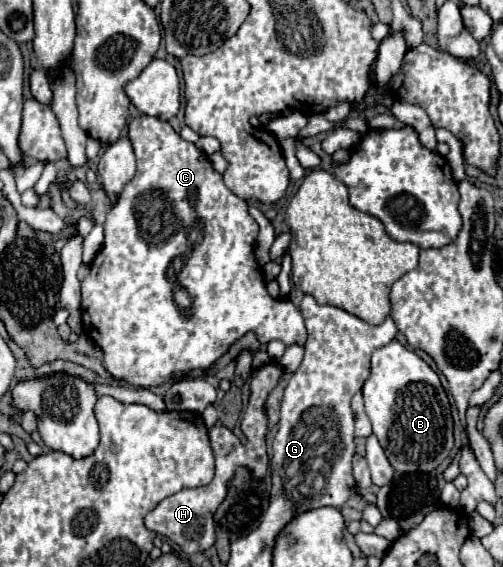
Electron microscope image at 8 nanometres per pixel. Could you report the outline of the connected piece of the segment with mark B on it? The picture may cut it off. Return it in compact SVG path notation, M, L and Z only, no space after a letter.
M392 340L388 346L374 350L372 374L366 380L362 392L364 392L366 414L372 422L372 434L378 438L380 446L386 452L388 462L398 474L432 472L450 456L454 448L454 434L452 434L452 416L450 416L448 396L440 384L438 374L414 350L408 350L398 340Z

